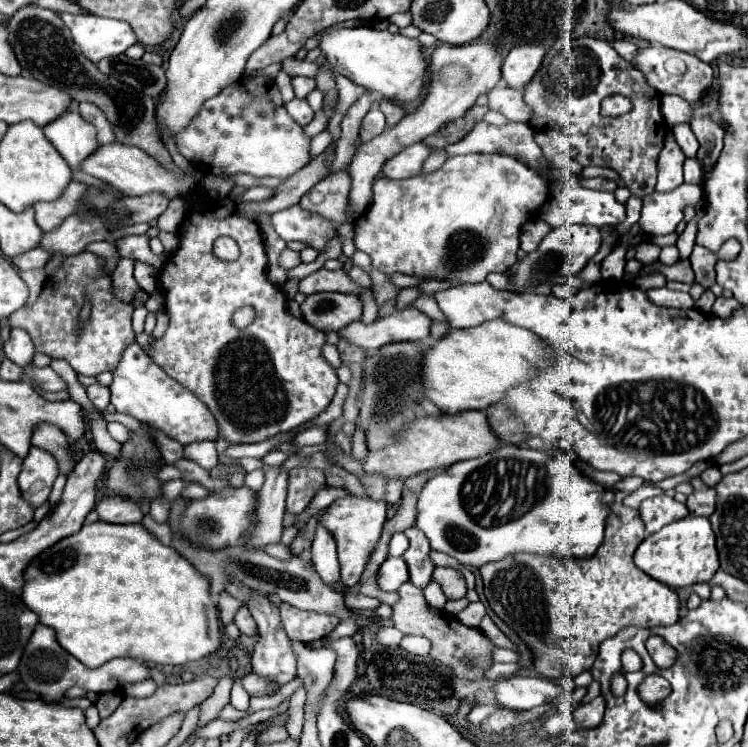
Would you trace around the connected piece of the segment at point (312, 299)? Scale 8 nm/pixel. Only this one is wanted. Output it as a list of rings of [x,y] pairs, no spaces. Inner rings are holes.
[[[313,294],[307,296],[301,304],[303,320],[321,330],[321,332],[337,332],[339,328],[361,318],[363,306],[357,296],[347,294]]]

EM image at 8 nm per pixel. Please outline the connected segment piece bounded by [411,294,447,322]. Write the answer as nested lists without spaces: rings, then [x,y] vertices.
[[[423,294],[419,300],[415,300],[413,304],[411,304],[413,308],[419,308],[419,310],[423,310],[429,318],[433,318],[433,320],[443,320],[443,322],[447,322],[445,320],[445,316],[441,314],[441,310],[439,310],[439,306],[437,306],[437,302],[435,302],[435,298],[431,296],[431,294]]]

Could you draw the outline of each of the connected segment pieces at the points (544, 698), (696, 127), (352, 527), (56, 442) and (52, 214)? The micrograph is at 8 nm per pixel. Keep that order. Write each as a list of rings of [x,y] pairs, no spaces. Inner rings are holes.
[[[509,676],[509,678],[499,678],[493,684],[493,694],[497,704],[509,710],[529,710],[555,700],[563,692],[567,692],[567,688],[557,686],[555,682],[539,676],[531,678]]]
[[[693,120],[691,128],[700,144],[695,158],[703,170],[709,170],[723,148],[723,128],[713,120]]]
[[[351,494],[351,496],[337,498],[331,506],[327,506],[323,516],[319,518],[319,522],[333,534],[333,538],[337,542],[337,554],[339,554],[339,564],[341,564],[341,582],[347,588],[359,584],[359,580],[361,580],[361,574],[371,558],[371,552],[375,550],[375,546],[381,538],[385,510],[387,510],[387,504],[383,500],[373,500],[367,496]]]
[[[39,424],[33,432],[33,438],[31,438],[33,446],[37,448],[43,448],[45,452],[49,452],[57,464],[59,464],[59,474],[63,476],[69,476],[73,466],[75,466],[75,460],[71,456],[71,450],[69,450],[69,442],[65,438],[65,434],[57,428],[57,426],[51,426],[51,424]]]
[[[71,182],[63,194],[53,202],[37,202],[35,208],[35,222],[43,232],[49,232],[51,228],[57,228],[69,214],[71,208],[79,202],[79,196],[83,196],[83,188],[87,188],[81,182]]]

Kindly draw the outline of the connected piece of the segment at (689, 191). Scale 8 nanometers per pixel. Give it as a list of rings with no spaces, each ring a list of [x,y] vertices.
[[[681,184],[673,192],[653,192],[647,196],[647,206],[641,210],[641,228],[649,236],[671,234],[683,220],[685,206],[697,206],[703,198],[699,184]]]

